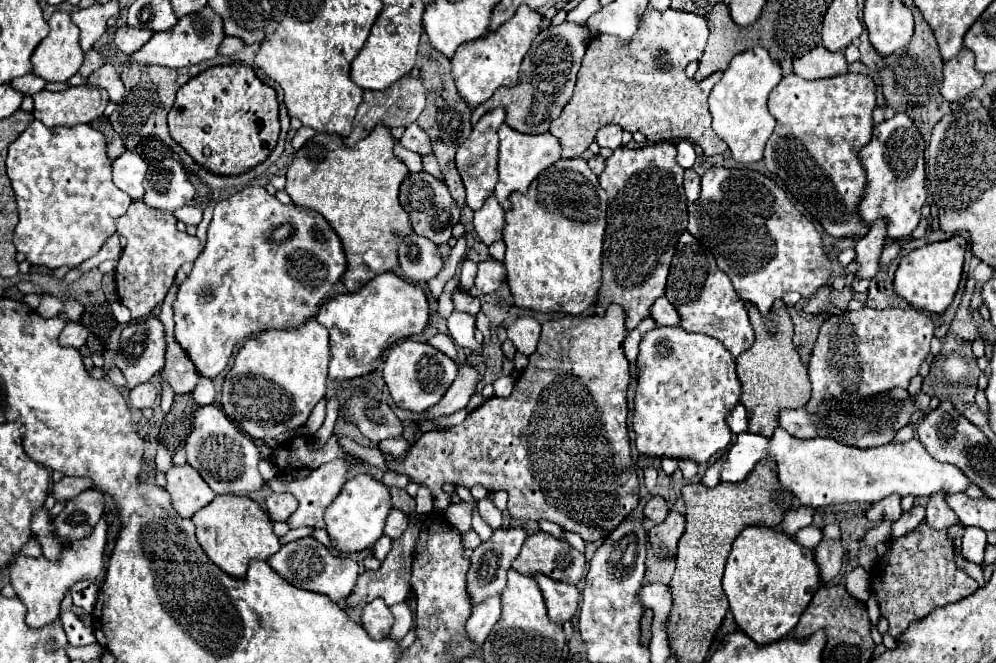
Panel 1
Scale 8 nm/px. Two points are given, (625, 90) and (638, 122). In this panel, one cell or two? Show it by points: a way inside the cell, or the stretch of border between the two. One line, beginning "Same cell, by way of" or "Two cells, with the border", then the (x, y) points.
Same cell, by way of (637, 97)

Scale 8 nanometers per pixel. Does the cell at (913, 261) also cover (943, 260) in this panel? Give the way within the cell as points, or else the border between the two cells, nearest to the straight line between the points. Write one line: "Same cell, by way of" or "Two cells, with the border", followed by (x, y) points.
Same cell, by way of (928, 266)

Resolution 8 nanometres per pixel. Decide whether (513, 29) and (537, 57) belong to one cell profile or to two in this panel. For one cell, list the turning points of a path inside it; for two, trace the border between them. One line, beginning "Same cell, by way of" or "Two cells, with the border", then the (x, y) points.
Two cells, with the border (475, 107), (487, 102), (497, 89), (516, 86), (524, 56), (528, 53), (532, 42), (542, 31)

